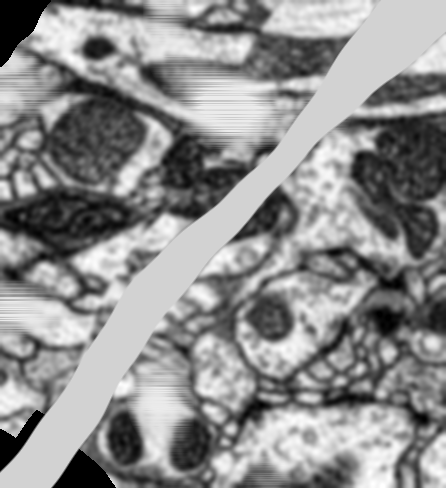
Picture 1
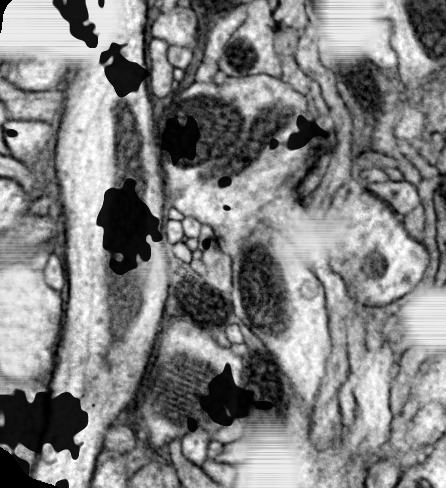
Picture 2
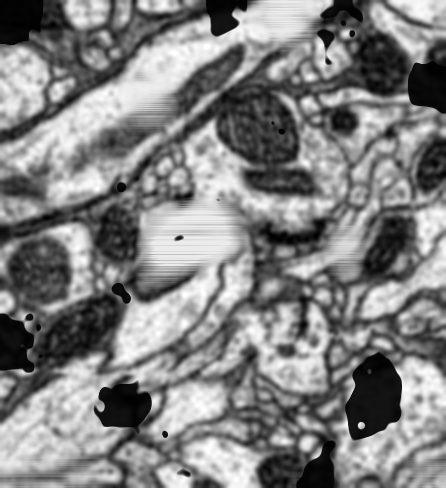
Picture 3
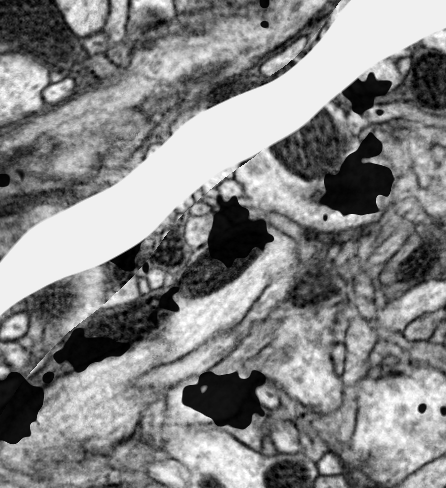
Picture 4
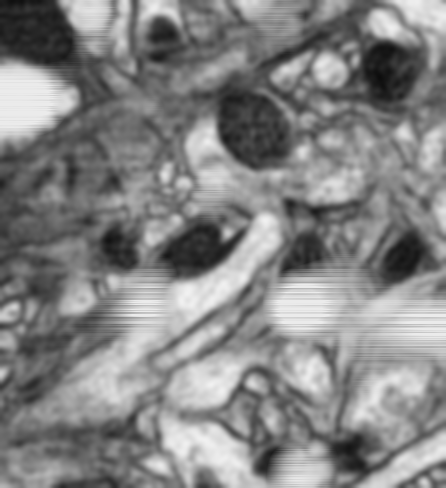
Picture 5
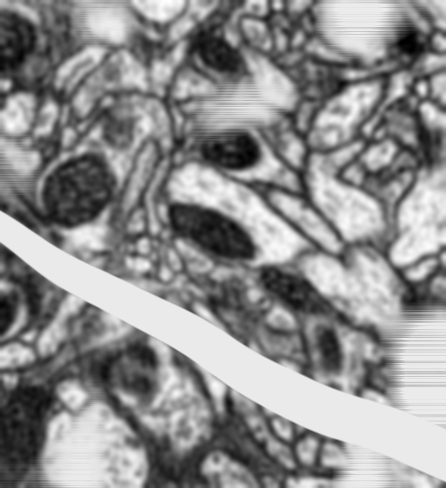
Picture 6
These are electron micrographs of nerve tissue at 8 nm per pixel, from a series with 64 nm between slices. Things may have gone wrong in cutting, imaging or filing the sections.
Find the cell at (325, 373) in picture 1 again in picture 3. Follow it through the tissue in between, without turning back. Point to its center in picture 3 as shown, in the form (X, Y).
(338, 356)

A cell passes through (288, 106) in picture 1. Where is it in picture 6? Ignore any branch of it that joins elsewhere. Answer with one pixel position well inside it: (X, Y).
(136, 263)

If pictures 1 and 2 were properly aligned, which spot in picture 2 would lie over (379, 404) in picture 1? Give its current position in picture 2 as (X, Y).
(445, 160)

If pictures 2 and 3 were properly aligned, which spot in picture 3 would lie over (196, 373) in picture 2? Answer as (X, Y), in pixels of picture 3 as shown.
(58, 263)

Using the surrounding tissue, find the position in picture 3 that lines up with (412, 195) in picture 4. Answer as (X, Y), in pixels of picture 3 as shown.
(365, 188)

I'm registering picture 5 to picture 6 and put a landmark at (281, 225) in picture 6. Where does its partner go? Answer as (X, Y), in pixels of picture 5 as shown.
(213, 300)

